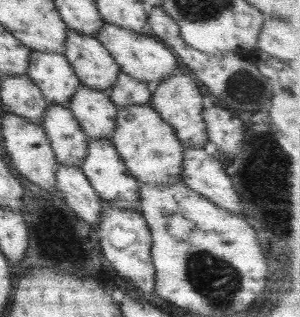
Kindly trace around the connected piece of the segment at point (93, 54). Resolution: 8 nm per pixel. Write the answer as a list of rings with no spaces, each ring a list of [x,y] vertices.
[[[66,30],[64,56],[81,84],[92,90],[110,94],[120,68],[96,37]]]

